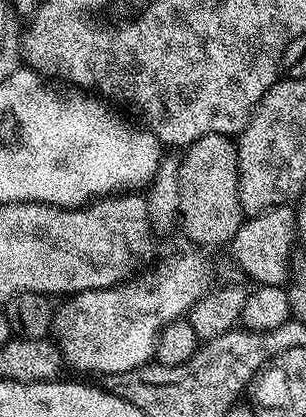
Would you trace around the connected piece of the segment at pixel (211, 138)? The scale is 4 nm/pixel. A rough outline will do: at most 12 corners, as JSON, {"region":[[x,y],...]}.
{"region":[[236,142],[186,146],[179,215],[192,246],[226,246],[243,226]]}

